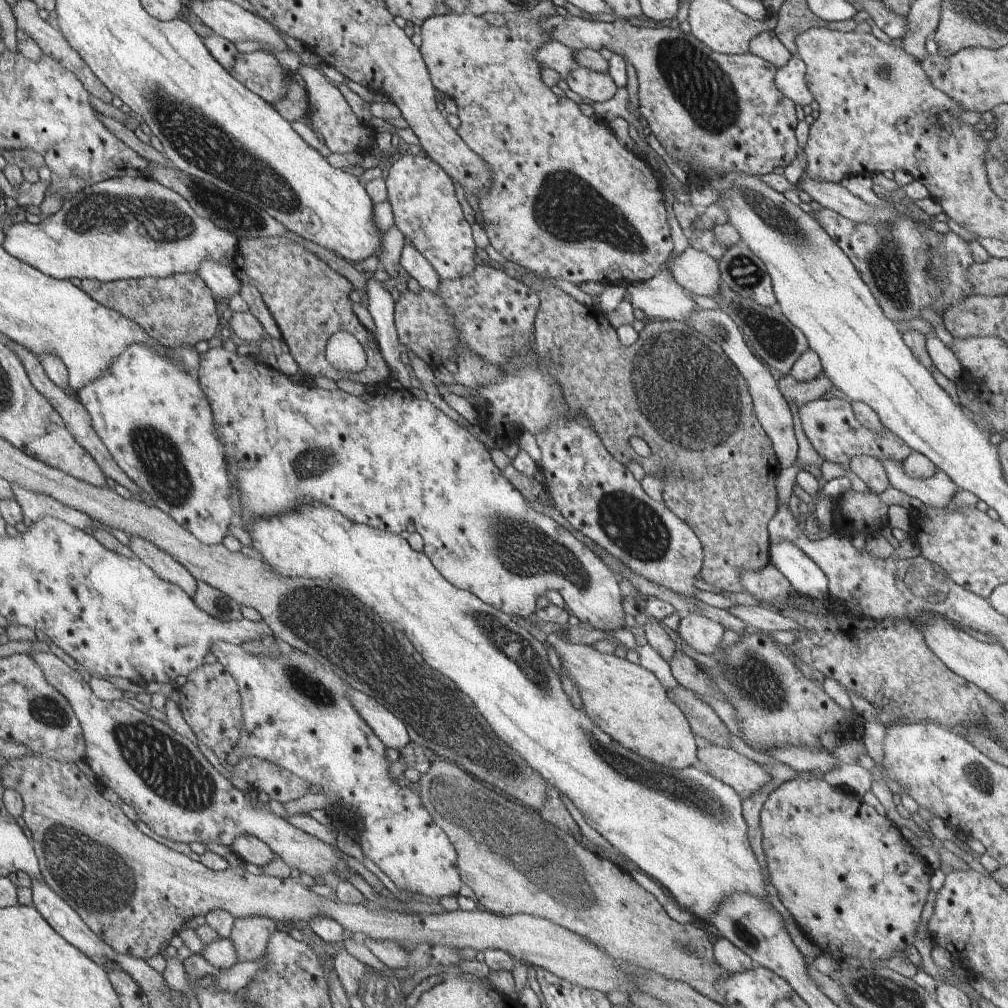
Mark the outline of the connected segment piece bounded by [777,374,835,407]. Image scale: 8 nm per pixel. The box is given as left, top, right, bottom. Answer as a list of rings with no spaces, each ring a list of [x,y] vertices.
[[[824,374],[804,382],[797,382],[792,376],[782,377],[778,378],[777,385],[783,398],[795,400],[798,407],[823,397],[828,391],[835,391],[832,381]]]

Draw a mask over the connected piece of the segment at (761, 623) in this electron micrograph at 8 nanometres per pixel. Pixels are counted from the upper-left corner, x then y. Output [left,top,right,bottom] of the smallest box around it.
[727,603,803,634]

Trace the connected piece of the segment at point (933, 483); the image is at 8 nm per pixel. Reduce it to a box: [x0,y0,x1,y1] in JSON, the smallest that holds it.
[882,461,959,509]

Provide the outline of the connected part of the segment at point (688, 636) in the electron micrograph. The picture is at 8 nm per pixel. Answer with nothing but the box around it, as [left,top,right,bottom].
[677,612,725,654]

